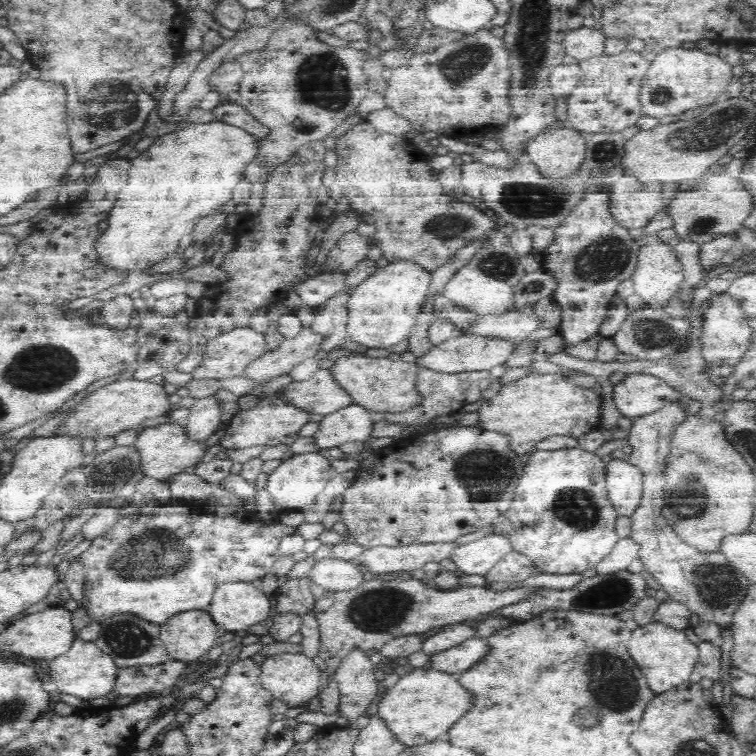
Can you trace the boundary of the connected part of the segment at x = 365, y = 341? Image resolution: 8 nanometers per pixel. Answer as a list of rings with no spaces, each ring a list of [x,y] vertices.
[[[411,260],[396,261],[376,268],[364,282],[351,288],[350,294],[347,294],[348,336],[368,348],[386,348],[402,342],[410,334],[422,310],[429,284],[430,273]]]

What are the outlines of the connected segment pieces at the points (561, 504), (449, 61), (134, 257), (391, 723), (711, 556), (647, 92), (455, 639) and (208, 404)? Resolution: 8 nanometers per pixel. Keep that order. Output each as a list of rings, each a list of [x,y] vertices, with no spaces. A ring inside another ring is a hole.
[[[566,448],[559,450],[533,450],[528,454],[518,484],[514,488],[514,498],[510,508],[502,512],[490,524],[494,533],[502,535],[510,547],[528,556],[541,573],[575,574],[592,569],[605,558],[618,541],[614,532],[616,512],[606,500],[604,478],[606,463],[595,453]]]
[[[480,29],[477,33],[440,46],[432,52],[418,52],[403,66],[386,75],[387,86],[383,101],[399,116],[408,118],[414,131],[437,131],[453,128],[463,134],[477,133],[488,126],[501,126],[510,117],[509,81],[511,73],[507,61],[507,50],[503,38],[492,35],[490,30]]]
[[[216,120],[213,122],[189,122],[188,126],[183,128],[177,128],[175,132],[170,132],[170,134],[164,134],[164,136],[154,138],[154,142],[149,148],[140,152],[140,154],[135,158],[130,160],[132,166],[129,170],[129,181],[126,186],[118,193],[117,200],[114,204],[113,210],[110,212],[108,218],[108,228],[101,234],[98,238],[96,244],[97,253],[101,255],[102,261],[108,263],[109,266],[125,267],[126,270],[132,272],[142,271],[161,260],[178,257],[193,243],[192,240],[192,230],[198,223],[200,218],[218,214],[221,207],[225,202],[228,202],[232,198],[232,190],[234,186],[245,177],[245,168],[260,154],[260,146],[262,144],[261,140],[256,136],[250,134],[246,131],[244,127],[236,126],[230,122],[224,122],[223,120]]]
[[[415,668],[400,677],[398,682],[382,695],[376,708],[388,730],[406,746],[426,744],[436,740],[440,734],[450,730],[450,726],[470,710],[470,694],[458,686],[454,676],[434,669]]]
[[[676,402],[657,413],[634,420],[628,431],[627,440],[632,452],[626,460],[642,473],[642,496],[636,510],[629,516],[630,534],[627,538],[638,549],[636,558],[644,565],[644,571],[656,580],[670,598],[685,602],[691,614],[698,616],[700,623],[718,625],[719,632],[722,632],[732,628],[735,611],[751,583],[722,552],[704,551],[686,542],[663,515],[663,496],[668,480],[666,464],[671,451],[669,446],[673,430],[684,416],[684,410]]]
[[[664,49],[652,62],[642,79],[640,105],[643,115],[661,117],[681,115],[703,105],[713,105],[723,98],[723,92],[732,78],[731,68],[718,55],[700,49]]]
[[[472,622],[453,623],[441,628],[434,635],[421,641],[421,650],[426,654],[434,654],[456,646],[465,640],[474,637],[476,626]]]
[[[212,396],[195,400],[183,422],[188,440],[202,444],[219,429],[221,420],[218,404]]]

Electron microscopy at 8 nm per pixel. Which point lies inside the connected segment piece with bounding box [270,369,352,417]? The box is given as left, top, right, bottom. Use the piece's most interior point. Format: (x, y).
(320, 395)

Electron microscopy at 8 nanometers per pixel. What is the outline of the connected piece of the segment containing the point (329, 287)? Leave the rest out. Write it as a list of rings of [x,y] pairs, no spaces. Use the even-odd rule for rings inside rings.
[[[344,273],[318,275],[308,277],[296,287],[295,293],[301,297],[301,304],[314,309],[323,306],[329,299],[343,289]]]

